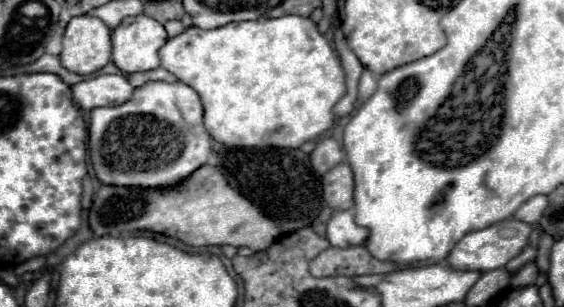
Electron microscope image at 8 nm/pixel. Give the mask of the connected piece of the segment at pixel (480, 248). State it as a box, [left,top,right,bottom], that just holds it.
[446,219,532,273]

